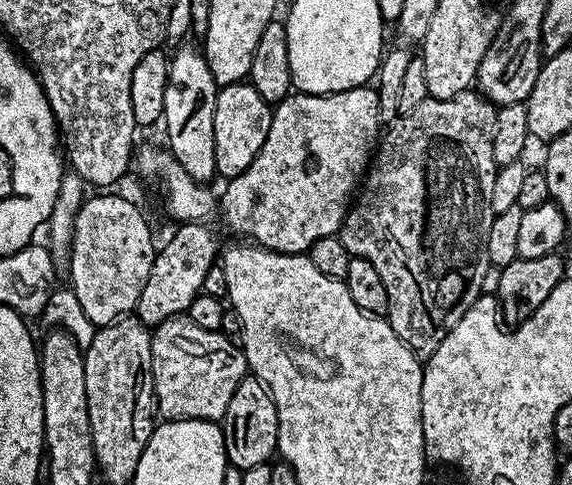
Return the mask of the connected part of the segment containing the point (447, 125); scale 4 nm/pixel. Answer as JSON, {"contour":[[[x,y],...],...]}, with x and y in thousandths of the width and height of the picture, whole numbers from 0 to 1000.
{"contour":[[[829,186],[790,202],[752,198],[727,227],[701,233],[677,262],[684,262],[677,272],[673,266],[657,305],[657,334],[645,340],[622,416],[614,419],[587,480],[614,528],[636,532],[664,557],[671,598],[678,598],[678,658],[685,680],[692,680],[740,746],[762,730],[762,713],[769,713],[787,676],[844,608],[846,565],[858,546],[853,474],[865,449],[860,375],[867,340],[860,326],[860,285],[869,241],[871,223]]]}

